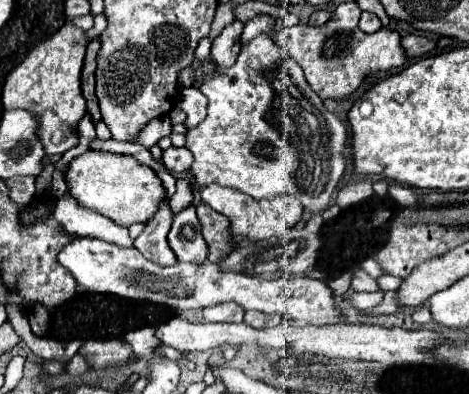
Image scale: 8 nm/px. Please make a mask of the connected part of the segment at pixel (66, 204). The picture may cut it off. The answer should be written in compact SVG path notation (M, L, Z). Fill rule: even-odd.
M67 193L57 201L53 217L67 235L91 235L91 237L95 235L105 241L119 243L121 247L133 245L133 239L129 237L127 229L115 225L111 219L95 211L79 207L71 195L67 197Z

